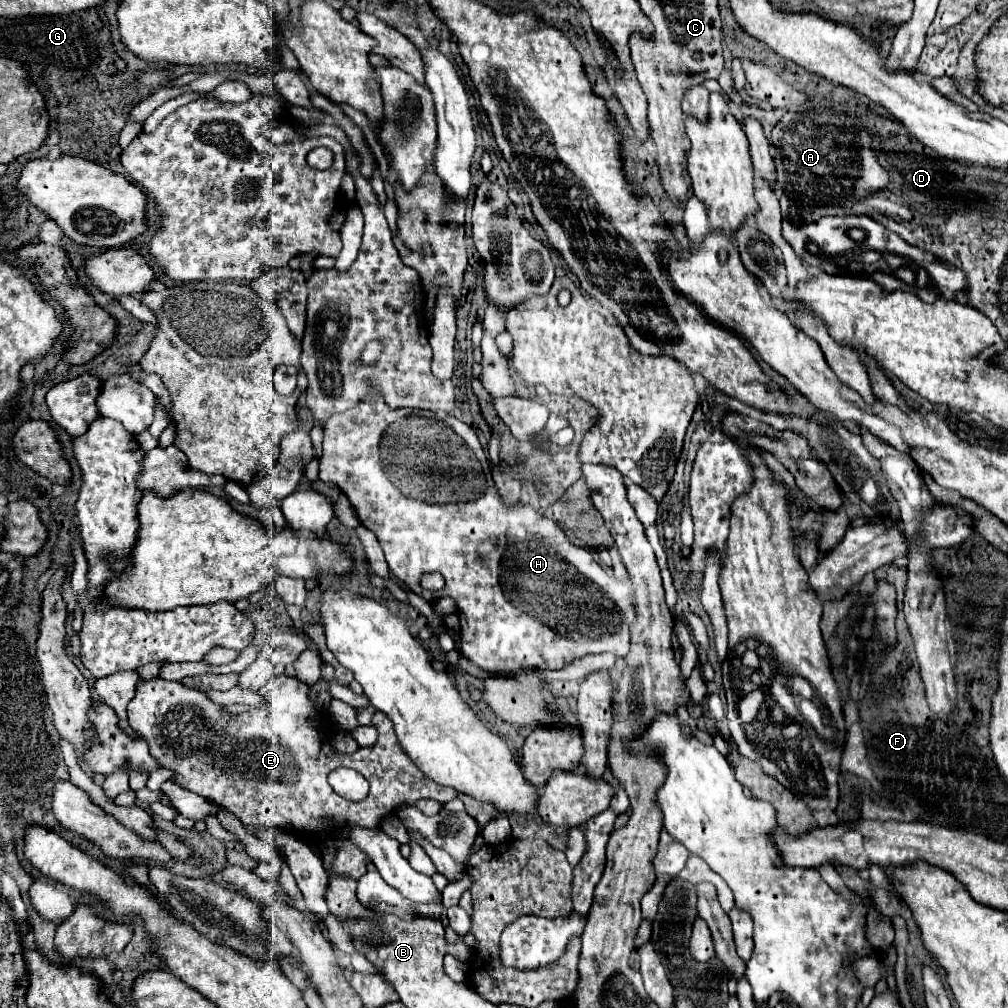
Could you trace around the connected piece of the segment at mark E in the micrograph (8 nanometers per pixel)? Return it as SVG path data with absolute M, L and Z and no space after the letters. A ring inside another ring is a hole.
M278 675L266 683L264 691L266 693L262 705L250 707L246 713L232 715L224 711L224 705L214 703L204 693L188 689L182 683L164 681L160 677L152 681L140 679L136 697L128 703L128 721L130 727L144 741L148 741L150 755L158 761L158 765L176 773L172 777L176 785L228 809L244 823L248 833L256 835L256 831L260 829L288 831L302 837L318 851L320 847L332 845L334 859L326 869L328 877L336 875L346 879L360 879L366 873L366 865L370 863L370 857L345 838L344 832L348 825L378 829L382 819L396 815L396 809L400 809L402 805L414 805L418 799L434 799L440 805L446 805L456 797L454 789L436 785L410 761L410 757L398 747L392 721L382 711L376 711L372 717L372 725L378 731L378 741L370 747L360 747L354 755L342 755L332 747L324 747L320 751L320 745L330 745L326 731L334 729L334 723L330 721L326 711L320 711L314 707L314 703L310 703L310 687L306 683L298 681L296 677ZM378 745L386 745L386 753ZM338 767L350 767L362 773L370 784L370 795L359 802L352 802L334 793L334 789L328 785L328 773ZM320 819L330 819L330 829L326 829Z

